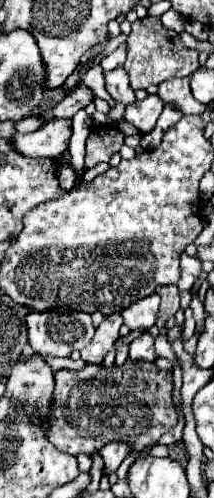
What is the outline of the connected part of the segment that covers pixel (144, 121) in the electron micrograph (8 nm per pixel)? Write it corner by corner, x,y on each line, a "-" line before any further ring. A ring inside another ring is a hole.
148,95
144,101
134,101
132,105
126,107
124,121
134,125
140,133
148,133
152,125
156,125
160,113
162,113
162,101
158,95

